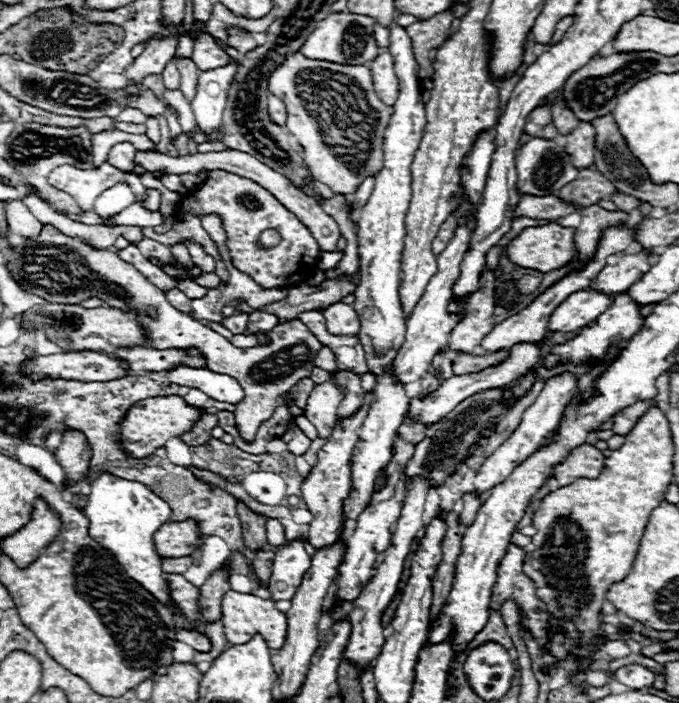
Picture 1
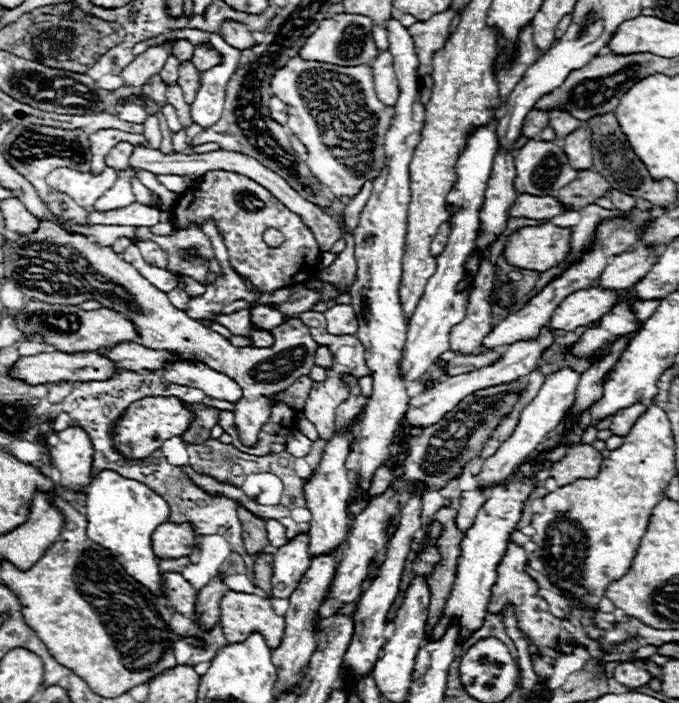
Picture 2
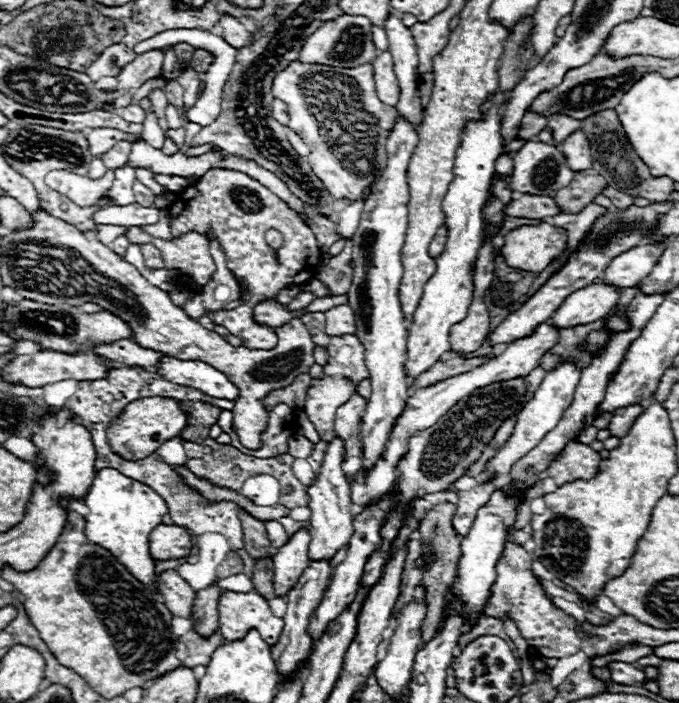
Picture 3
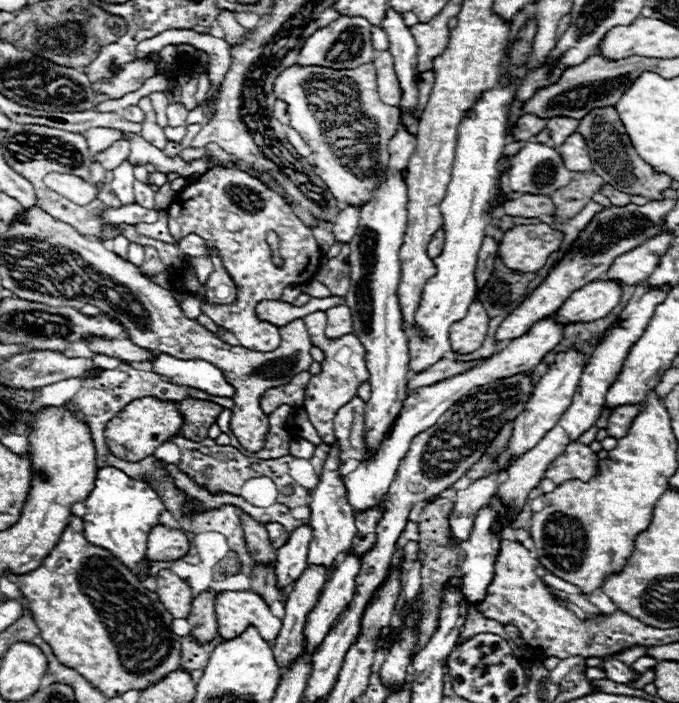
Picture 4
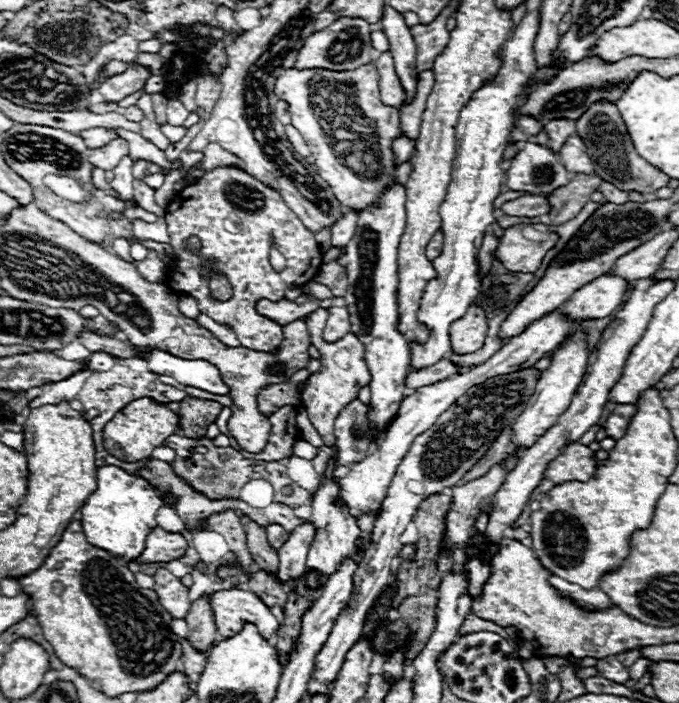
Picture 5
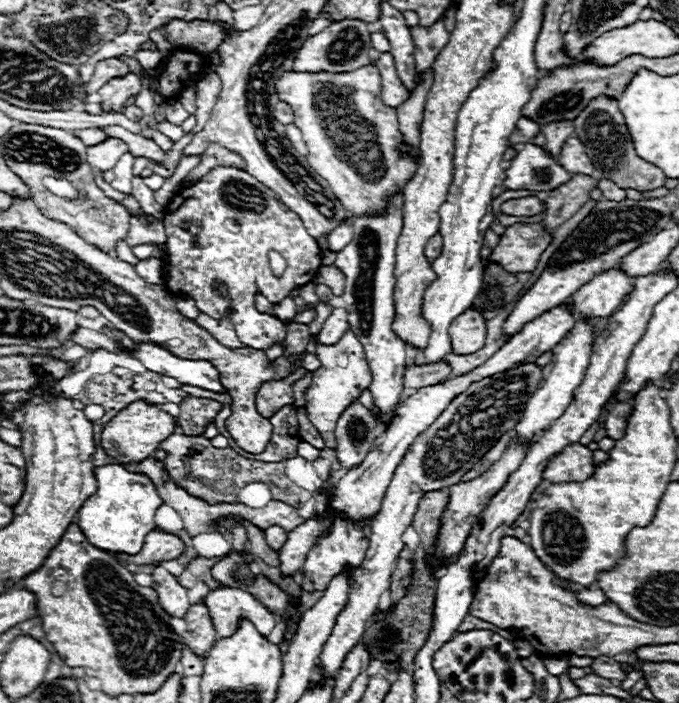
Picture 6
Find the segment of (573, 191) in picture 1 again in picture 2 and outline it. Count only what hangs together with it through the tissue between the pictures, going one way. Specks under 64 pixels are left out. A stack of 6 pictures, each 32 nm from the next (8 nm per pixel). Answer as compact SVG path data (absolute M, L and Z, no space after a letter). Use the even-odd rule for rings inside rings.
M580 170L578 178L570 182L570 186L564 186L562 190L558 190L556 198L564 206L570 206L572 210L580 210L588 204L594 204L598 198L606 196L610 188L612 188L610 182L602 174L594 170Z

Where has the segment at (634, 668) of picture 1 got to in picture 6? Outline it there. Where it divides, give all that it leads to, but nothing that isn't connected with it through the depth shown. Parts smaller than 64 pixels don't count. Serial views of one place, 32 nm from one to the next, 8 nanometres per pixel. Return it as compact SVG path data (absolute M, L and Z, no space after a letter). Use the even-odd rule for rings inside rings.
M600 656L600 658L594 658L594 664L592 664L592 670L602 676L602 678L608 678L608 680L626 680L626 672L622 670L622 666L610 658L610 656Z

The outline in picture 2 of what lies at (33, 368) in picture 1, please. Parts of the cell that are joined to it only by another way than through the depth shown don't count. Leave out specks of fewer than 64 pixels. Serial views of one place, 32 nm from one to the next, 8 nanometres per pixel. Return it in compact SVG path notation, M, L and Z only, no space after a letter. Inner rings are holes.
M52 352L52 354L36 354L24 356L16 362L12 376L26 380L28 384L42 384L42 382L58 382L58 380L78 380L78 382L94 382L94 380L110 380L114 372L120 372L110 358L100 352Z

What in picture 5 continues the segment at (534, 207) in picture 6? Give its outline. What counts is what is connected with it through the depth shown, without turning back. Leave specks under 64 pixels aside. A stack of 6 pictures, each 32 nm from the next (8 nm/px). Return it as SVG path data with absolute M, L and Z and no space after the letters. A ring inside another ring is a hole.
M524 194L516 200L510 200L506 204L502 204L502 212L508 216L526 216L526 218L534 218L534 216L542 216L550 212L550 202L544 196L534 196L534 194Z

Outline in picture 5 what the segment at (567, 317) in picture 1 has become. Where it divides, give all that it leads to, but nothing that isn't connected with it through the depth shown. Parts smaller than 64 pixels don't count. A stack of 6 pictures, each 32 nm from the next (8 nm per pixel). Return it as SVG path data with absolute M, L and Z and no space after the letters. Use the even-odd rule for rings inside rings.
M600 276L580 290L576 290L570 300L560 306L562 314L574 320L596 320L610 316L620 304L628 284L618 276Z

